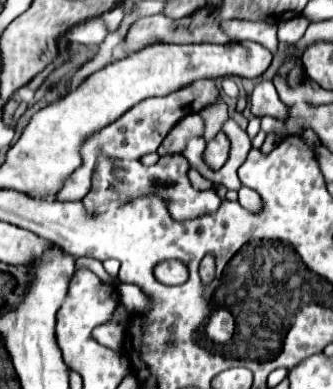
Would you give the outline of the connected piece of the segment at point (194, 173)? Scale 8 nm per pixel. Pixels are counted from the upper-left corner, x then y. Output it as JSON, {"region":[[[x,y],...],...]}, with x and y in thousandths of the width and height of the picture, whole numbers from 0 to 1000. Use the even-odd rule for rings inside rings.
{"region":[[[586,429],[568,434],[568,465],[574,465],[574,476],[580,476],[586,486],[634,486],[634,481],[652,486],[652,476],[634,470],[628,460],[616,460],[616,455],[586,434]]]}

